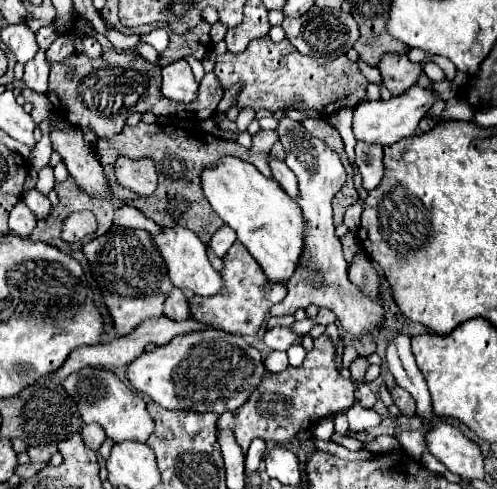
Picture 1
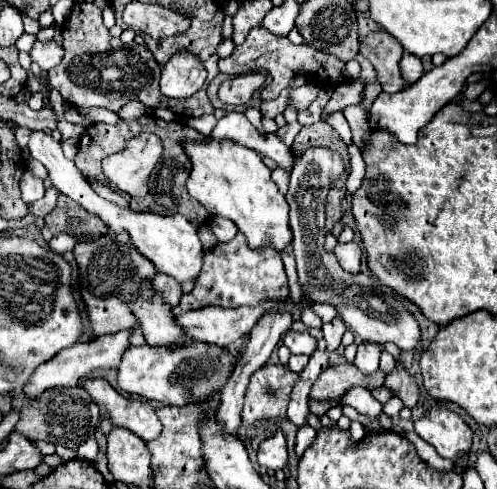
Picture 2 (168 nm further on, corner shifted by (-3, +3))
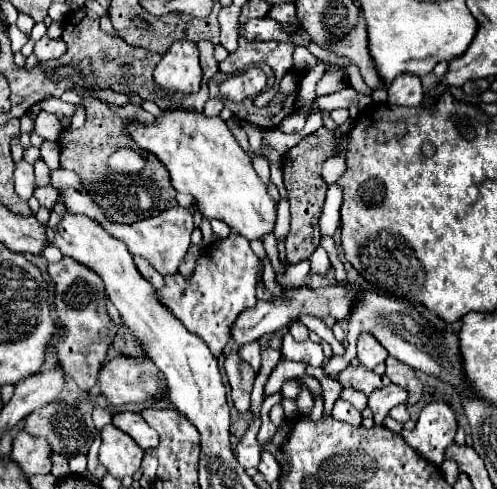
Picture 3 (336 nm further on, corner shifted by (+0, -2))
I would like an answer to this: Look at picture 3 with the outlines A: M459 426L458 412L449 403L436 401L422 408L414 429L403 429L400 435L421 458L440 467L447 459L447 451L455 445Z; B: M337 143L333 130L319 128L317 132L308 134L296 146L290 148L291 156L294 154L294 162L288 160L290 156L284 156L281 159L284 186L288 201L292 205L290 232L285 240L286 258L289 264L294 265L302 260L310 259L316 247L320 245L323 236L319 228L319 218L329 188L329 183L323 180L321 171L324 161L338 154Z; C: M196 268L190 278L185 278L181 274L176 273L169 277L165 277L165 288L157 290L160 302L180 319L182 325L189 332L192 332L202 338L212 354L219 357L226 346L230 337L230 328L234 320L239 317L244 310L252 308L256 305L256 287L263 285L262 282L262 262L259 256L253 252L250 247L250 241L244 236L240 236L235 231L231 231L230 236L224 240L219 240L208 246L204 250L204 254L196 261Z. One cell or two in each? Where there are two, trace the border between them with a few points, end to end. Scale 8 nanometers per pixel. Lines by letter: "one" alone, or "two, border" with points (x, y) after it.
A: one
B: one
C: one

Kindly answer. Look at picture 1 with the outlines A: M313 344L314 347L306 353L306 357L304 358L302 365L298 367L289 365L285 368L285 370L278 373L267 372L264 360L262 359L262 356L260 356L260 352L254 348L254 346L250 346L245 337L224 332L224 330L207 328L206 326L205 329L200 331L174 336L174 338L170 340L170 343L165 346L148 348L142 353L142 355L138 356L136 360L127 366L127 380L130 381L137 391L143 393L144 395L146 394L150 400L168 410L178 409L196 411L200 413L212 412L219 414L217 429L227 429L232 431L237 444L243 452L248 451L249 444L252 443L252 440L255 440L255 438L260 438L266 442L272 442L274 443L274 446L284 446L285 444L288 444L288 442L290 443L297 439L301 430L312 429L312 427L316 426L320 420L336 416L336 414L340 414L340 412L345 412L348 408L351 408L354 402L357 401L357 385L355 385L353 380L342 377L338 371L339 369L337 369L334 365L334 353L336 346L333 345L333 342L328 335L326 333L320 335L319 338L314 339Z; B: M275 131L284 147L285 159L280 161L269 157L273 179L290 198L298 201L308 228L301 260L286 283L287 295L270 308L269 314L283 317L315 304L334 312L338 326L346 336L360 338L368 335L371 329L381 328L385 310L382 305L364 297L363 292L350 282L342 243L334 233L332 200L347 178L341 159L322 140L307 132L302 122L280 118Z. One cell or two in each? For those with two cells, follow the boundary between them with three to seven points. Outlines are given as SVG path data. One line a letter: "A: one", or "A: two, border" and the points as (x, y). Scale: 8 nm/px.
A: two, border (267, 372), (243, 403), (236, 409), (224, 411), (219, 415)
B: two, border (282, 161), (296, 178), (299, 190), (298, 200)

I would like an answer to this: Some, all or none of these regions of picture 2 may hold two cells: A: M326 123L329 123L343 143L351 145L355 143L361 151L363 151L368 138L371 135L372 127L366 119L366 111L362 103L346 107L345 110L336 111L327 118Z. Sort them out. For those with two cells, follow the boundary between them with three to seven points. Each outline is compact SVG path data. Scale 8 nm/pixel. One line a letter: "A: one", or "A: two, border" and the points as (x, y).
A: two, border (343, 112), (342, 114), (352, 134), (352, 142)

